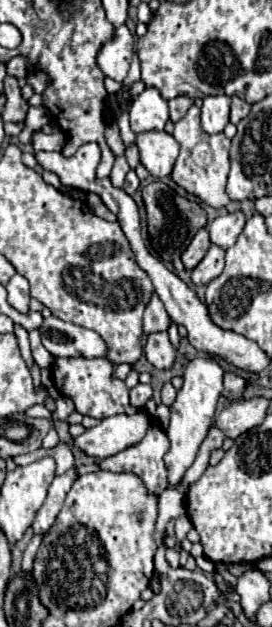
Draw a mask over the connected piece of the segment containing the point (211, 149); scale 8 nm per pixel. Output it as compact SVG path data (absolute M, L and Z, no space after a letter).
M192 105L188 113L174 125L172 137L180 145L180 155L172 171L172 179L176 181L176 185L184 187L190 195L196 195L202 203L214 209L226 207L230 203L230 197L226 195L226 179L230 171L230 157L228 157L230 139L224 133L218 135L204 133L200 127L200 109L196 105Z

